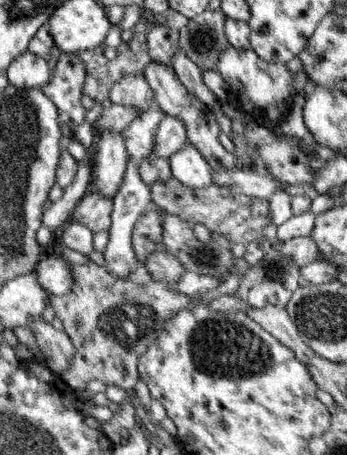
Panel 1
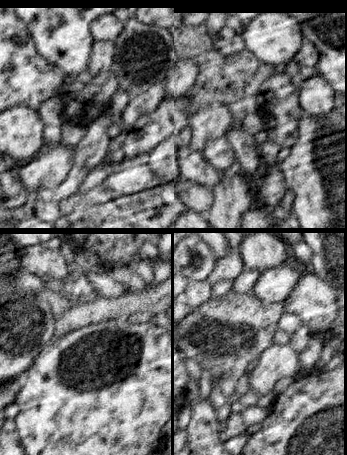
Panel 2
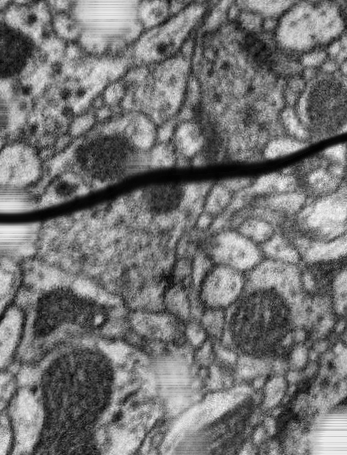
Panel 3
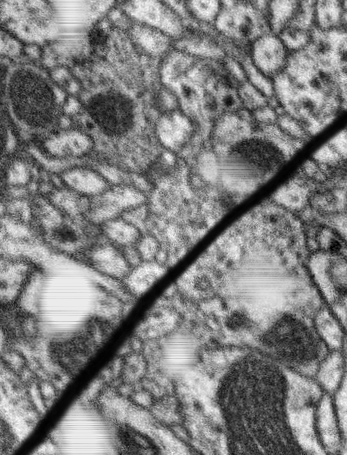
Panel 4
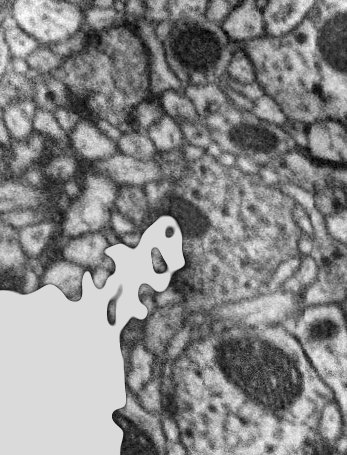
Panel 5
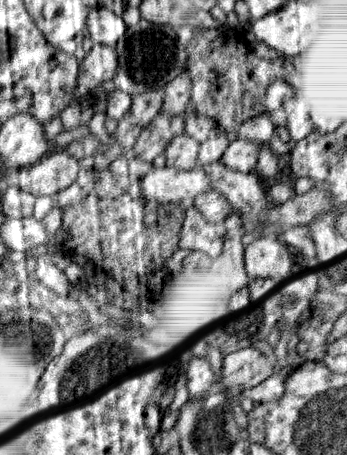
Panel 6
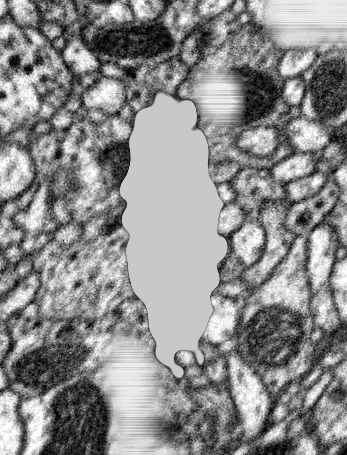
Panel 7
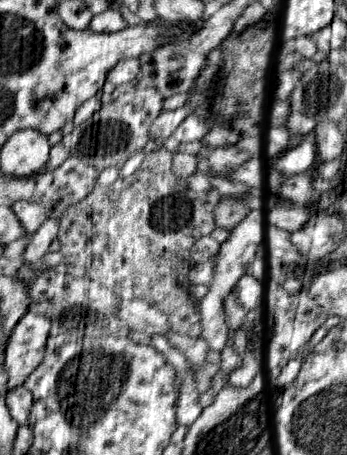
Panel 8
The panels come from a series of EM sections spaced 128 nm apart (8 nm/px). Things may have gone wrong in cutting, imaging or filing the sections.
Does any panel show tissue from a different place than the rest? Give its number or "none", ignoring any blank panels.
none

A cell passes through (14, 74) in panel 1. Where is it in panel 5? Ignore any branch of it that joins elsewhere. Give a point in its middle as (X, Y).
(18, 118)

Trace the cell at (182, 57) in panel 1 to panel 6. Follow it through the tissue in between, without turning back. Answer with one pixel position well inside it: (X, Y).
(144, 107)

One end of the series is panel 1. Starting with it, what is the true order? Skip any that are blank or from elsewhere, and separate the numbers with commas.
1, 2, 6, 5, 8, 3, 4, 7

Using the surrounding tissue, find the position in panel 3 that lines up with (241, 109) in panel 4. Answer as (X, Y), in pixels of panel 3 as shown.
(122, 111)

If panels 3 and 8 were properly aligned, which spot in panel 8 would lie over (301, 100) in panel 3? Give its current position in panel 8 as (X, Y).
(289, 88)

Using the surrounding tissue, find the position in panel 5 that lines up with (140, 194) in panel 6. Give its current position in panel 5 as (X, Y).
(213, 180)

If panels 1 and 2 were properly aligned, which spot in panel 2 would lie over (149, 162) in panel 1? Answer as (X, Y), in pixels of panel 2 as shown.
(193, 175)

